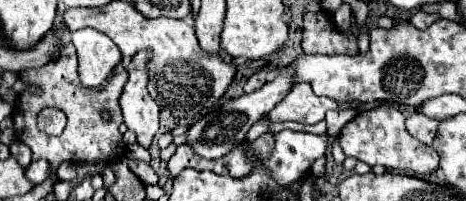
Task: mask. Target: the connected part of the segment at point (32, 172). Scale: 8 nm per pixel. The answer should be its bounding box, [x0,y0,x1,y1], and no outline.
[26,159,52,183]

